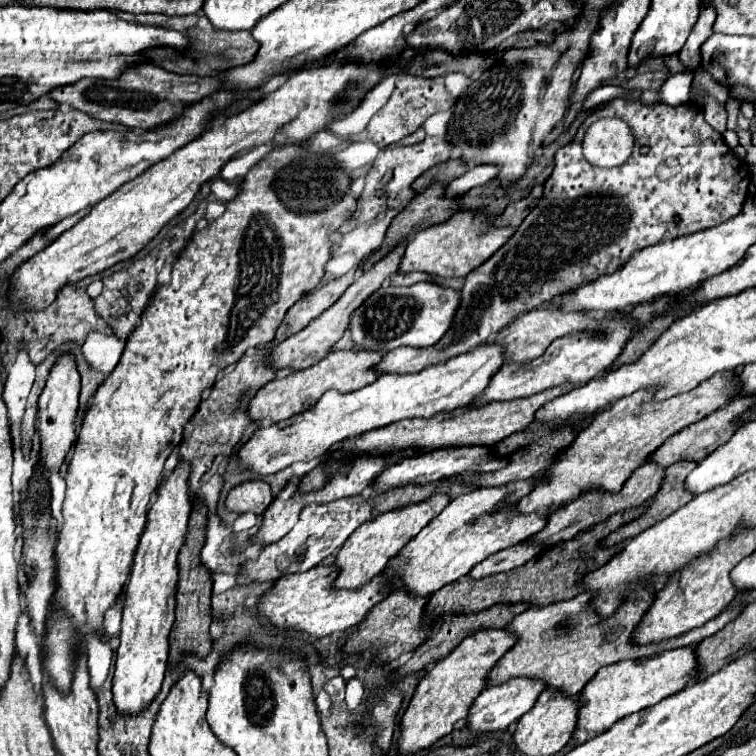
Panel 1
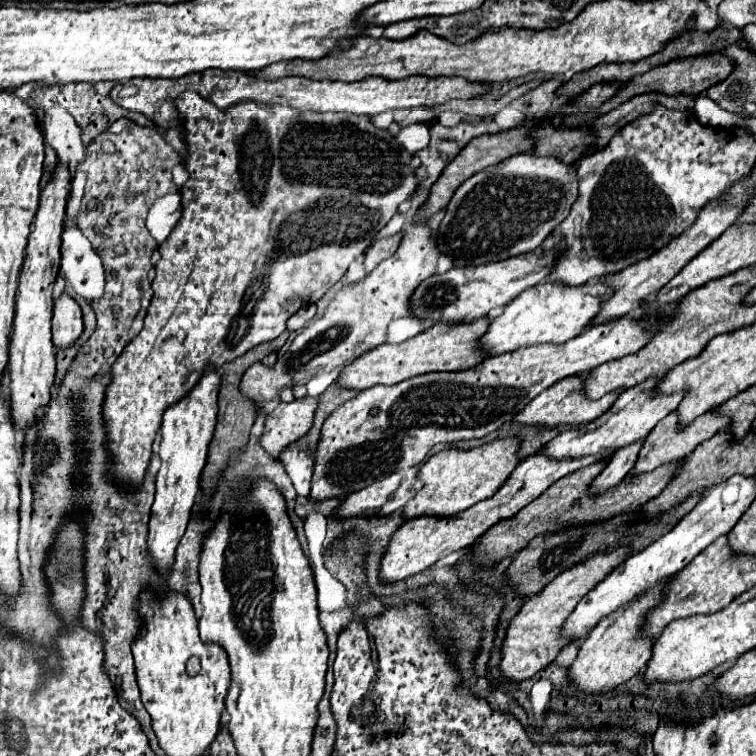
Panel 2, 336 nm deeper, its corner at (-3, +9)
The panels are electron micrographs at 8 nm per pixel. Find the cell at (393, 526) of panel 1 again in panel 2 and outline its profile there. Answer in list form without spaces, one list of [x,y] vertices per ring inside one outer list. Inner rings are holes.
[[[504,437],[474,449],[444,449],[432,455],[420,469],[420,479],[424,487],[404,507],[404,517],[406,519],[414,519],[420,515],[448,517],[472,507],[482,499],[488,499],[492,493],[496,493],[496,489],[500,489],[500,485],[506,483],[506,479],[520,463],[518,449],[520,449],[518,437]]]

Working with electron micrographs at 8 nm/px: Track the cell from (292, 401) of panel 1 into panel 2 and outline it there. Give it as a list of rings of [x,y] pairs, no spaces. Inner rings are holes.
[[[490,317],[474,319],[472,323],[456,323],[452,327],[444,327],[444,323],[426,329],[424,333],[404,341],[404,343],[382,343],[376,349],[364,353],[350,365],[346,365],[340,373],[340,385],[346,389],[368,389],[374,385],[394,385],[404,379],[424,375],[430,371],[464,371],[480,365],[484,355],[480,355],[480,347],[476,347],[476,339],[482,339],[484,331],[488,331]]]

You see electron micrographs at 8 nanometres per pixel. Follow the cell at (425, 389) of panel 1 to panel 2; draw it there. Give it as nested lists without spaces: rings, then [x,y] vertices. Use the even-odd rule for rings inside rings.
[[[558,281],[538,283],[536,287],[522,291],[512,303],[506,305],[500,317],[492,319],[488,333],[482,337],[482,345],[486,347],[488,355],[494,357],[538,343],[566,343],[590,327],[590,321],[600,313],[602,301],[606,301],[610,295],[612,287],[602,281],[584,283],[578,287]]]

